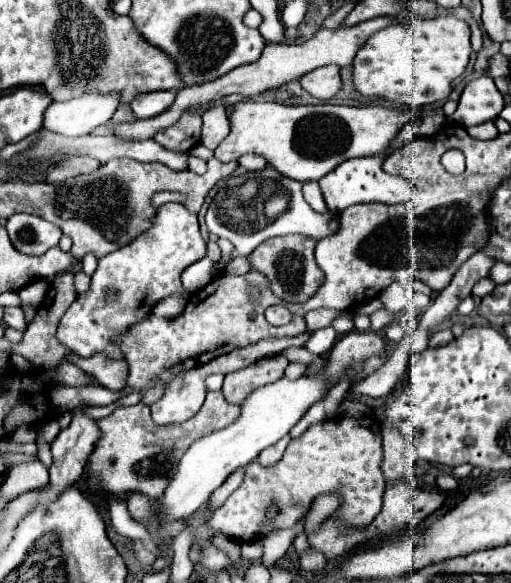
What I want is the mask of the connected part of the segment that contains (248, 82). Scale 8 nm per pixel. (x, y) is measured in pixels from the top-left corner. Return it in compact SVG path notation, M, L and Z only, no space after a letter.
M382 16L382 18L372 18L372 20L366 20L358 26L352 26L352 28L346 28L346 26L338 26L336 30L320 30L318 34L314 34L312 40L300 44L300 46L294 46L294 44L266 44L262 56L252 62L252 64L246 64L246 66L238 66L234 70L230 70L228 74L224 74L222 78L218 80L212 80L212 82L206 82L206 84L200 84L200 86L188 86L188 88L182 88L178 90L178 96L174 100L174 104L162 112L160 116L154 116L154 118L148 118L148 120L134 120L134 122L126 122L126 124L116 124L114 126L114 136L118 140L134 140L134 142L142 142L142 140L150 140L154 138L156 132L168 128L170 124L174 124L176 120L180 120L180 114L186 110L186 108L208 108L210 104L222 100L224 96L230 96L230 94L242 94L242 96L256 96L256 94L262 94L266 90L274 90L274 88L280 88L282 84L290 82L290 80L296 80L300 78L302 74L314 70L314 68L320 68L324 64L336 64L340 68L344 66L350 66L352 64L352 58L356 56L356 52L364 46L364 42L374 34L378 32L380 28L388 26L392 20Z

